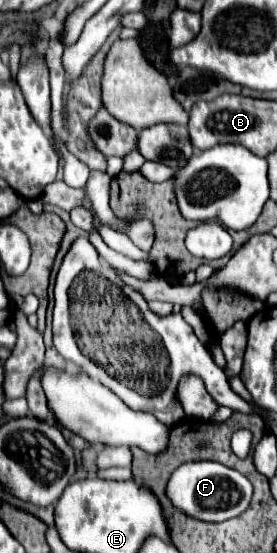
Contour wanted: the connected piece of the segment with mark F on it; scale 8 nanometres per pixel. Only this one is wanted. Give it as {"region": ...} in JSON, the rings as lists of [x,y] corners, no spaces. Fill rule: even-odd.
{"region":[[[190,461],[180,465],[170,477],[166,491],[170,501],[186,515],[210,523],[222,523],[240,517],[250,507],[252,497],[250,481],[236,469],[230,469],[216,461]]]}

